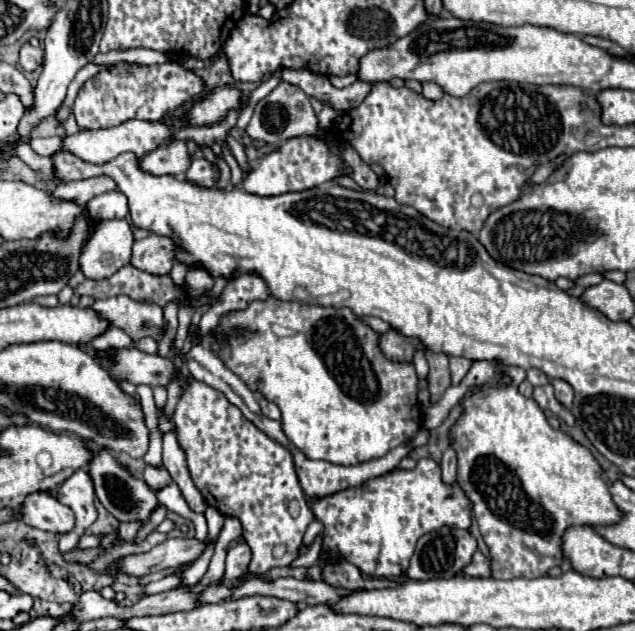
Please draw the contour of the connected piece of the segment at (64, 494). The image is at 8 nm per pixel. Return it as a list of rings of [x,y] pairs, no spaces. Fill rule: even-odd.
[[[75,471],[67,481],[61,483],[59,487],[59,493],[57,493],[57,499],[59,503],[67,505],[75,517],[77,517],[77,523],[75,523],[75,529],[65,535],[65,553],[77,545],[79,537],[83,535],[83,531],[97,519],[97,509],[95,509],[95,493],[93,493],[93,483],[91,483],[91,477],[85,473],[85,471]]]

